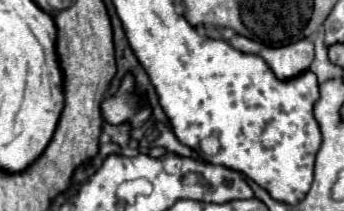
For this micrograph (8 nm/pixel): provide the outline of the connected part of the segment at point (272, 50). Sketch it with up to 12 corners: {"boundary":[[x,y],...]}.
{"boundary":[[234,35],[228,41],[242,53],[258,55],[288,81],[308,71],[314,45],[308,39],[266,47]]}

